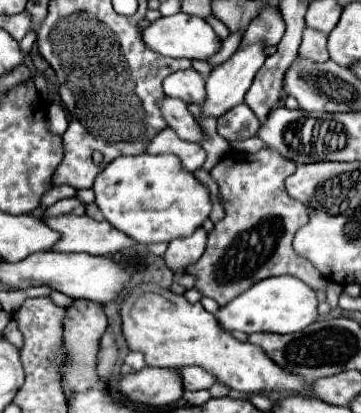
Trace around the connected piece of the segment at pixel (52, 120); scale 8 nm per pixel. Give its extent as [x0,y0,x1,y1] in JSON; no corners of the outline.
[49,104,67,134]

